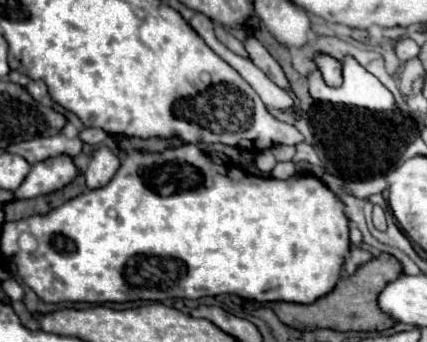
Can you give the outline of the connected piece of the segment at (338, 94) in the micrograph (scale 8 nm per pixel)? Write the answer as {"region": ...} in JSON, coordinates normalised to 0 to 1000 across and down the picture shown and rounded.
{"region":[[[803,170],[803,251],[770,257],[747,211],[724,216],[724,269],[742,292],[766,298],[813,298],[859,322],[930,322],[920,275],[850,193],[841,193],[827,170]]]}

